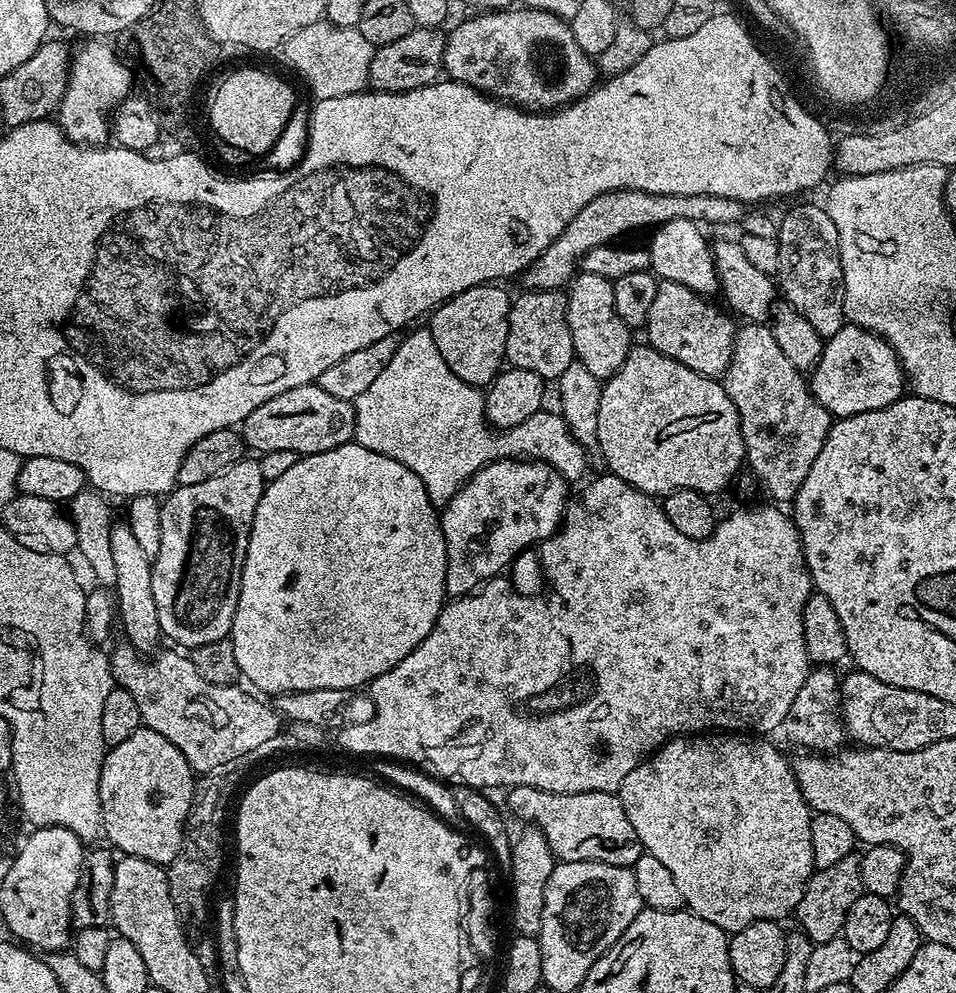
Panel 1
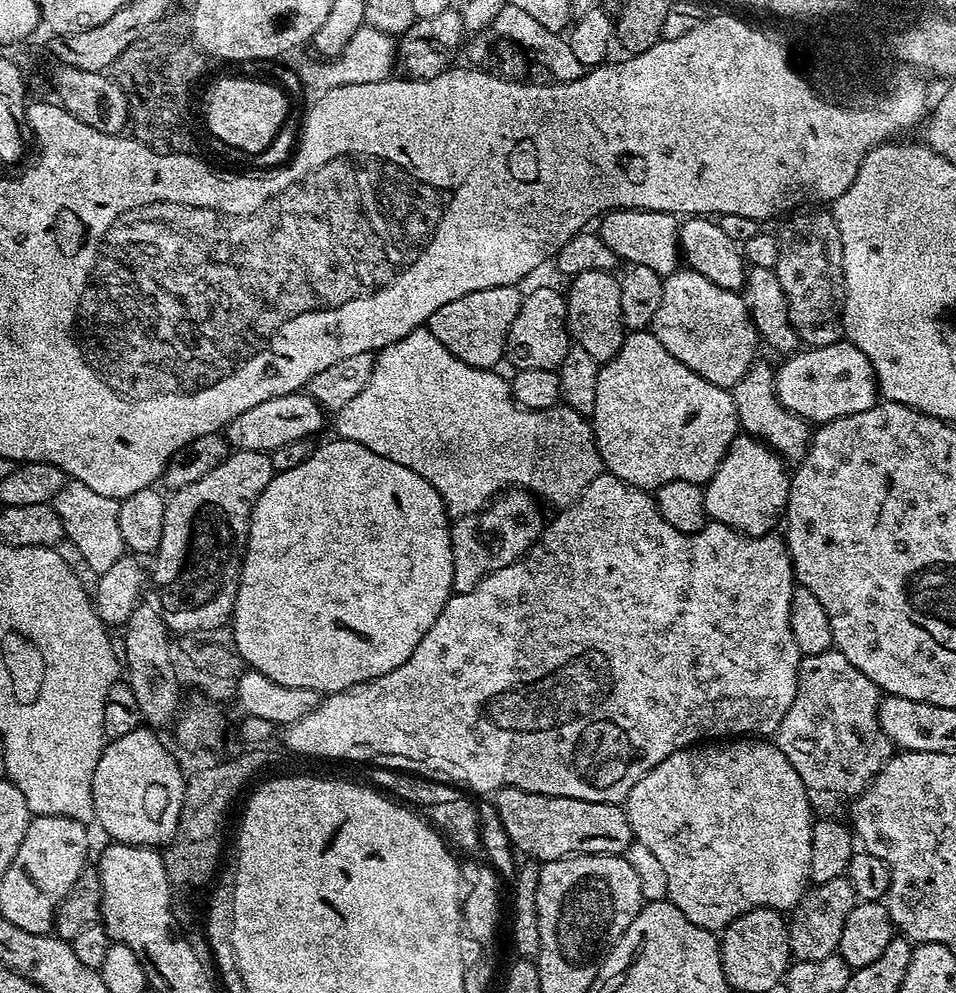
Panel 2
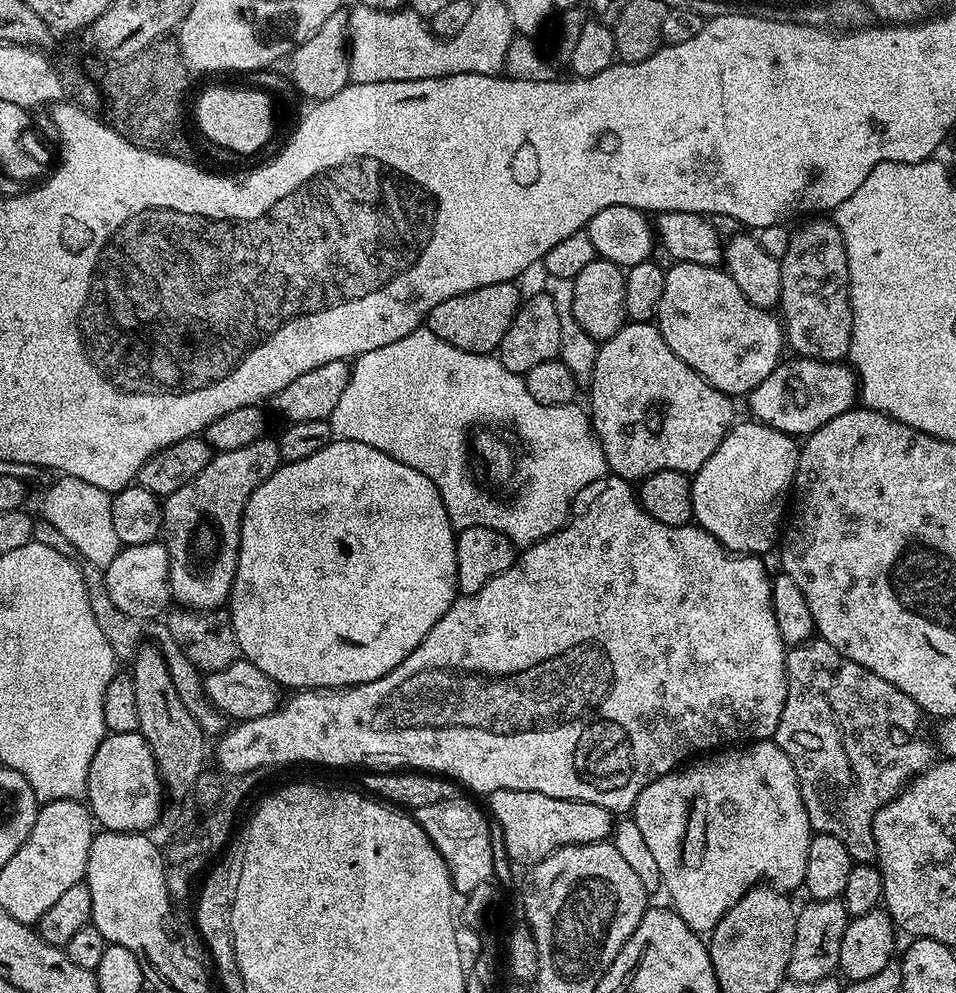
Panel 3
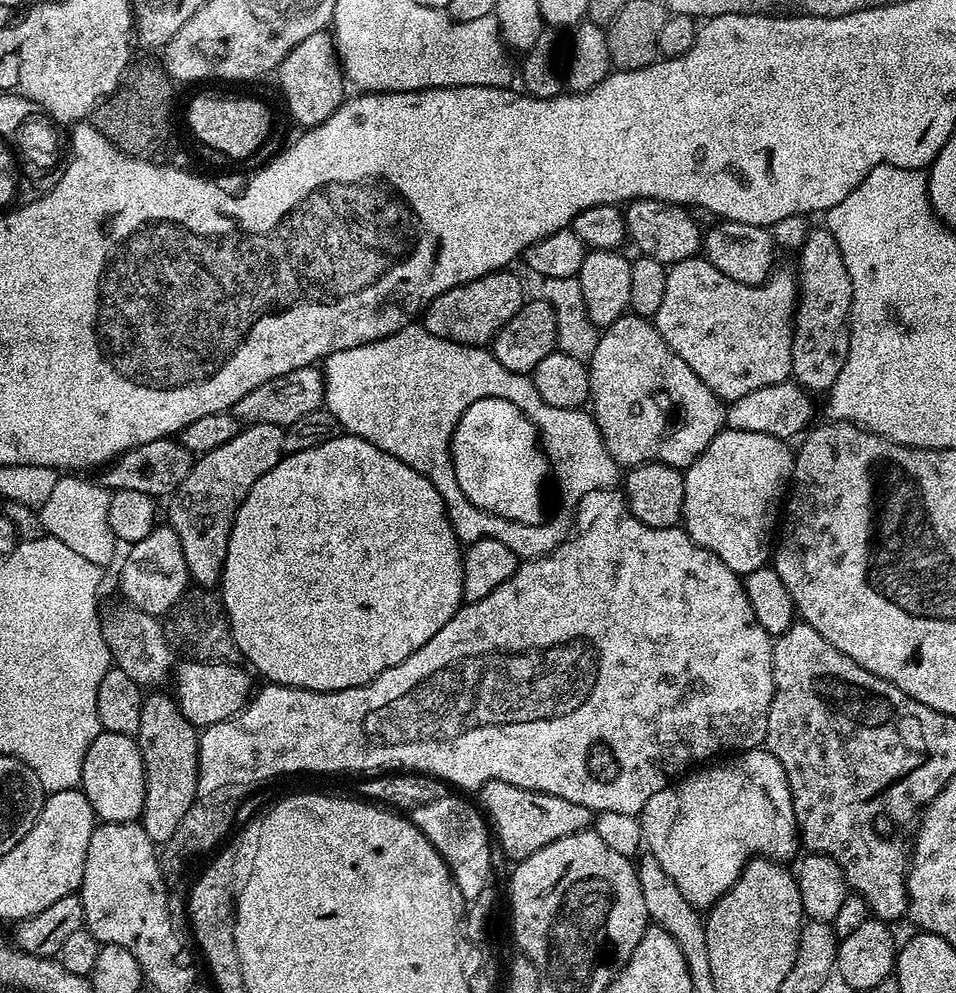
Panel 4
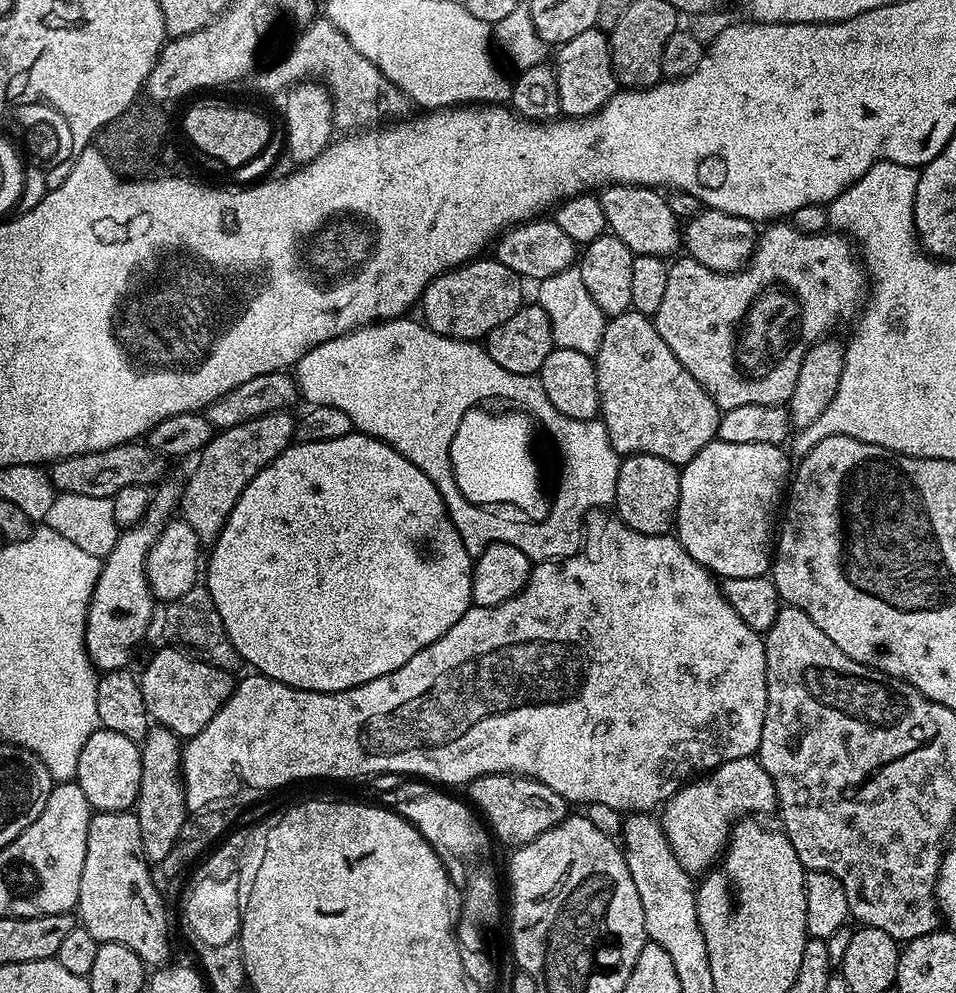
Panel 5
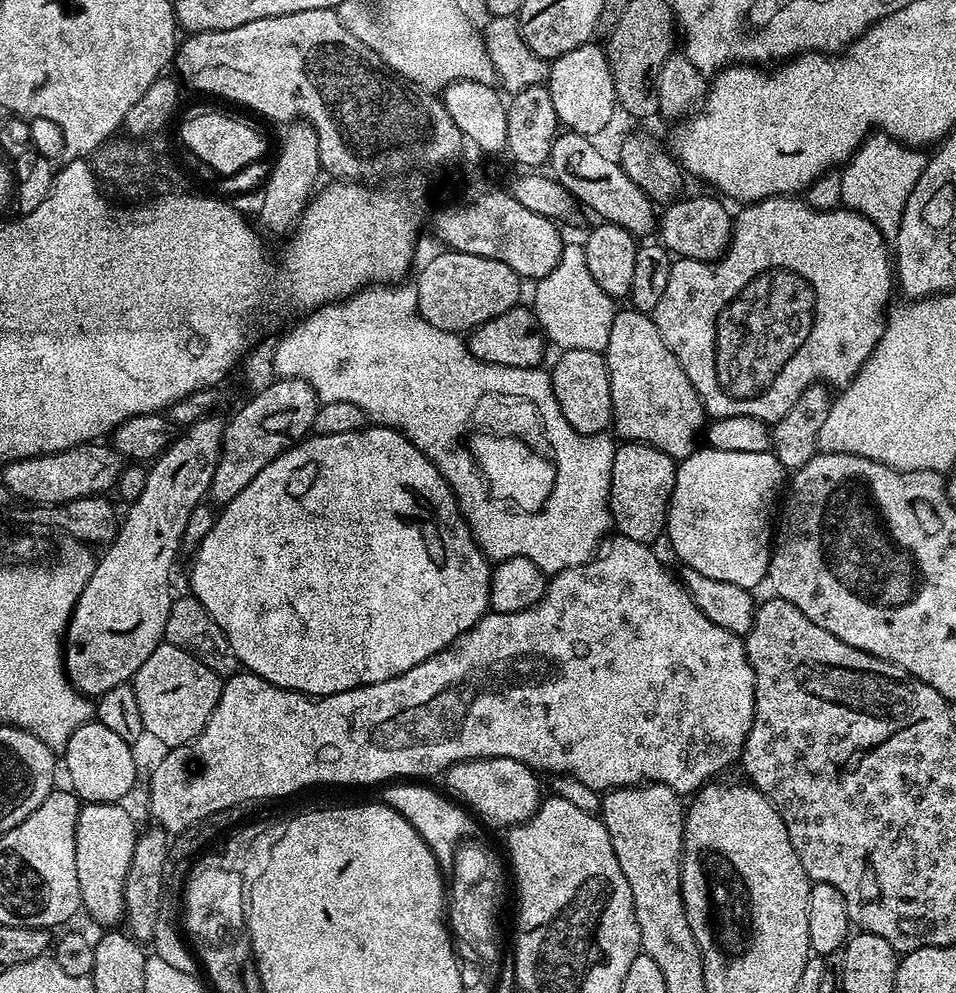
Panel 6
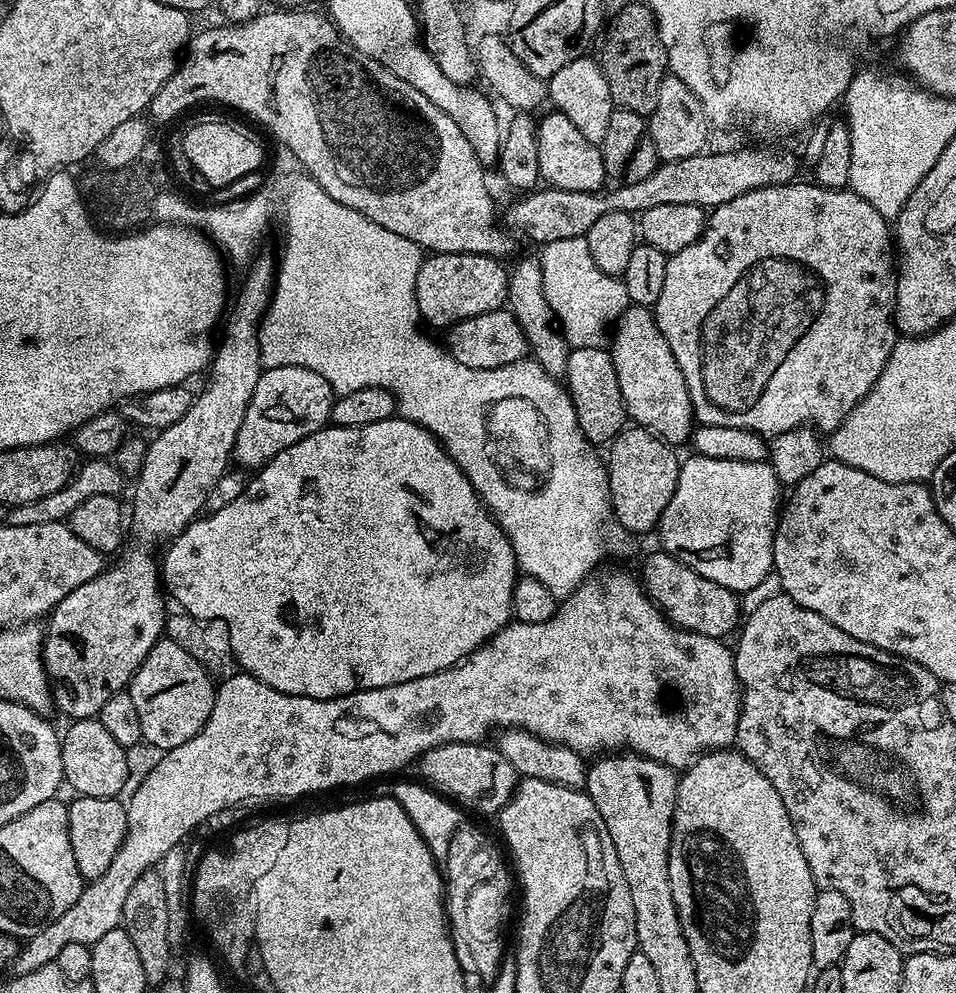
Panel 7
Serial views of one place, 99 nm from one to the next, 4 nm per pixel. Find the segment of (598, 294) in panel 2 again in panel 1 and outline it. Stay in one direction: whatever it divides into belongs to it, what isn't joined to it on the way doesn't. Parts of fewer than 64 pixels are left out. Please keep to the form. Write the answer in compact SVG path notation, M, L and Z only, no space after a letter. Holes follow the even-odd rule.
M577 271L566 288L568 305L566 318L570 326L570 338L574 342L575 363L586 366L594 378L606 381L626 362L626 354L634 346L633 329L618 318L614 310L614 290L612 281L598 274L586 274Z

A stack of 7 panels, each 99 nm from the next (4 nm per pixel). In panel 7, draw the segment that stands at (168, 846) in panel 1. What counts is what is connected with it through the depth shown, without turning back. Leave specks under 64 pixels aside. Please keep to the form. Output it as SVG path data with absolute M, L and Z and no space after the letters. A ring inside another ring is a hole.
M93 718L91 720L73 720L67 725L68 729L63 729L62 739L60 741L60 749L62 750L62 770L64 771L64 784L67 787L73 788L73 793L76 796L89 796L90 798L116 798L121 794L120 791L124 788L124 783L128 780L128 756L129 753L125 748L122 747L118 742L114 742L114 738L106 730L106 726L102 726L102 722L98 718Z

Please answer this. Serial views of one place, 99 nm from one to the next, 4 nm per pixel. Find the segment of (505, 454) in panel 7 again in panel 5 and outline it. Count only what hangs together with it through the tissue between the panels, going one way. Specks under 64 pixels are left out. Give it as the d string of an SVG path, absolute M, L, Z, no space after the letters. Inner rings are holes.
M480 396L478 400L472 400L468 404L468 408L464 408L460 412L460 419L456 420L456 428L452 428L452 436L448 436L448 472L452 472L452 484L456 484L456 492L460 492L460 496L464 495L464 500L468 500L468 505L476 508L476 512L484 512L484 516L492 516L492 520L496 520L496 524L520 524L520 528L540 528L552 519L552 513L556 510L556 504L560 504L560 491L564 483L564 452L560 452L560 440L556 440L556 436L552 436L552 428L548 428L548 424L544 424L544 418L537 415L537 410L528 408L527 404L521 403L520 400L512 400L512 396ZM472 412L480 412L484 416L490 418L508 418L508 416L518 416L524 418L528 424L528 450L534 462L534 470L536 470L536 490L538 490L538 498L542 498L544 502L544 514L542 516L532 516L528 512L528 508L512 502L512 500L474 500L470 498L464 488L458 482L458 474L456 474L456 466L454 466L454 457L457 456L458 445L454 443L456 434L464 422L464 418Z

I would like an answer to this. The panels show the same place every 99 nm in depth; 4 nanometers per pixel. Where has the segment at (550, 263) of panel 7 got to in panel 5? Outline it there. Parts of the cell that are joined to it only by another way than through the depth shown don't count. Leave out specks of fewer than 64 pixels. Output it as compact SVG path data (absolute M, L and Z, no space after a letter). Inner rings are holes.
M579 267L567 268L562 270L562 274L554 274L541 280L537 288L540 289L537 290L534 300L542 306L542 310L546 310L550 318L553 345L595 357L598 346L602 346L606 317L602 310L598 310L598 302L590 298L590 290L586 290L586 282L582 282Z

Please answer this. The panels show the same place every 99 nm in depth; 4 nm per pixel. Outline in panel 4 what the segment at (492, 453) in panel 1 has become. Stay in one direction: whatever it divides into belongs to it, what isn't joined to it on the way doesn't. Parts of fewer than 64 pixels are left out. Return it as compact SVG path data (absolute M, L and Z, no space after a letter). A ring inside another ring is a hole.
M413 322L402 330L390 334L381 340L366 342L362 346L354 346L350 350L338 350L327 356L322 362L324 373L324 408L340 424L347 435L357 436L378 450L386 450L386 454L394 454L398 462L406 462L410 470L418 470L442 494L442 502L446 506L446 514L456 539L467 546L479 540L497 540L502 546L510 546L510 550L521 561L532 560L536 556L547 556L559 544L564 543L570 535L570 520L566 516L558 522L544 528L520 528L520 524L504 524L504 520L492 520L492 516L484 516L484 512L476 512L467 504L468 498L460 495L456 488L456 480L452 480L452 468L448 460L448 435L452 432L456 417L460 416L465 405L471 404L477 396L508 396L508 400L519 401L527 412L536 416L536 424L544 428L544 440L548 440L548 452L552 452L552 460L556 460L556 472L560 472L557 481L563 485L565 502L575 505L590 490L616 488L622 476L620 465L610 458L610 450L602 442L602 434L596 425L596 417L591 411L579 408L559 408L550 406L550 402L542 402L542 394L534 386L531 375L523 372L506 370L502 362L492 355L487 347L474 344L459 344L438 338L426 330L423 323Z

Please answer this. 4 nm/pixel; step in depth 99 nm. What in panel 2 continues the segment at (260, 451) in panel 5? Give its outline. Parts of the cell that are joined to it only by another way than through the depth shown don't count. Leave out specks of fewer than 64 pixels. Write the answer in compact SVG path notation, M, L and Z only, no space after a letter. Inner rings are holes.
M236 450L224 459L222 466L214 466L214 470L198 478L198 482L190 482L190 486L182 486L182 490L167 497L161 544L154 553L156 565L150 568L150 580L156 583L156 592L160 595L158 607L173 633L214 630L231 621L240 589L240 567L244 565L252 511L262 490L270 486L273 475L269 453Z

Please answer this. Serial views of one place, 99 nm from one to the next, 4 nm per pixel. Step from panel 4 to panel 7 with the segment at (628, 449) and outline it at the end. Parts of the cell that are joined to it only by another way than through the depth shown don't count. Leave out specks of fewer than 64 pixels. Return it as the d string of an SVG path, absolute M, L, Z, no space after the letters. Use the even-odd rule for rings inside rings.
M632 304L614 325L610 336L612 361L618 374L624 408L633 425L649 428L670 445L680 446L694 431L692 403L682 370L658 326L652 308Z

